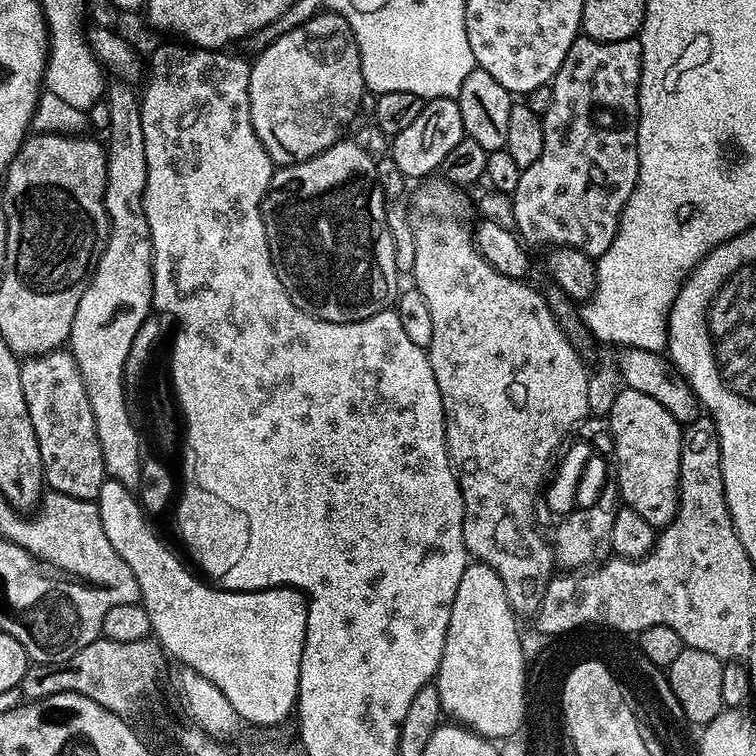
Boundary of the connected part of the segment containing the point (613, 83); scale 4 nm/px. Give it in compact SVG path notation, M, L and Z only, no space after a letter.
M581 34L570 50L566 50L566 58L562 58L562 66L550 85L550 110L546 110L542 118L542 154L538 154L538 162L534 162L534 166L521 171L516 191L510 196L512 216L516 219L514 228L525 241L581 248L593 258L599 258L610 250L622 210L638 182L641 66L642 46L636 38L602 42Z

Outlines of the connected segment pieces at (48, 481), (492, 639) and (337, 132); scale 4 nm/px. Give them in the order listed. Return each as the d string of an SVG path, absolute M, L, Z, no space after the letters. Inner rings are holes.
M68 350L29 356L21 363L20 381L26 410L38 438L38 450L42 454L45 485L58 494L95 502L98 494L102 494L102 482L109 479L109 474L78 362Z
M469 562L466 570L462 570L458 591L454 593L450 626L446 630L446 646L442 650L442 662L434 683L441 696L443 715L493 742L515 737L516 731L526 724L526 717L520 709L521 681L526 673L526 644L522 638L520 641L520 628L516 623L518 617L512 611L510 598L506 598L502 578L498 578L498 574L486 564Z
M321 10L314 18L302 22L300 26L294 26L274 43L259 49L255 56L256 60L251 61L248 83L250 118L273 165L304 162L338 143L345 135L344 127L355 118L360 103L366 97L362 58L346 18L342 18L337 12Z

